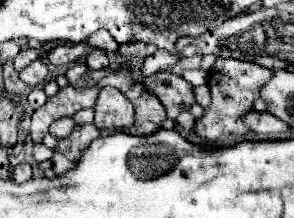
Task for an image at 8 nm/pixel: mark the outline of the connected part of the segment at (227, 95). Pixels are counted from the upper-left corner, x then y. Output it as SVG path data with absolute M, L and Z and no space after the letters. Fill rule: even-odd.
M218 58L216 64L212 66L212 70L208 72L208 88L212 92L212 104L210 104L210 108L206 108L204 116L200 120L196 120L196 134L208 142L222 144L222 142L238 140L240 136L250 132L250 128L242 122L242 118L254 110L252 104L254 104L254 100L260 98L260 88L270 78L272 78L272 70L258 66L254 62Z

